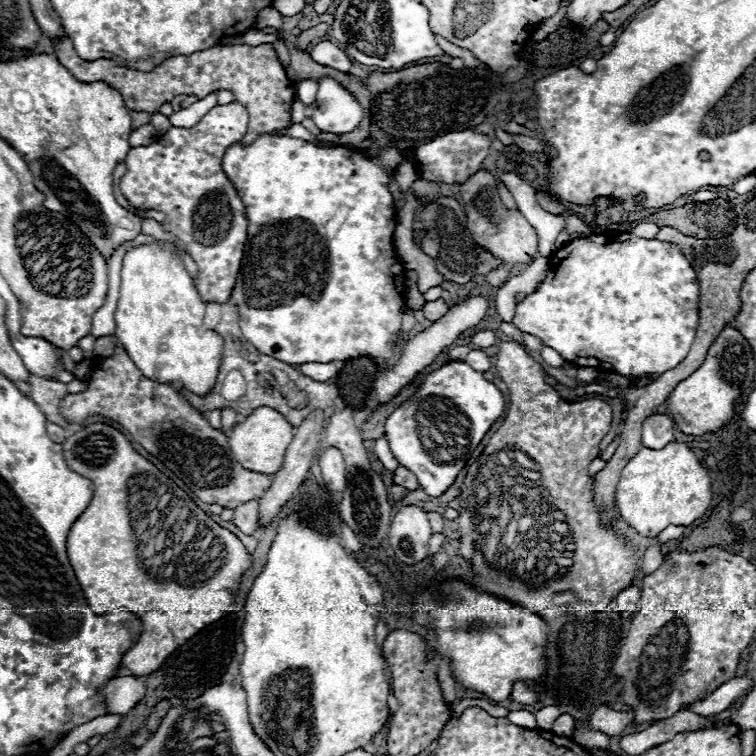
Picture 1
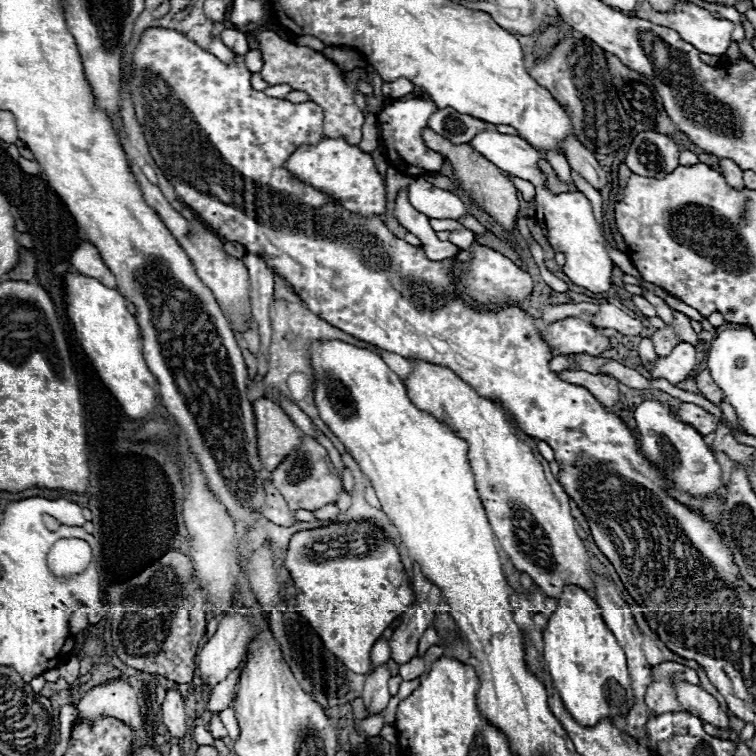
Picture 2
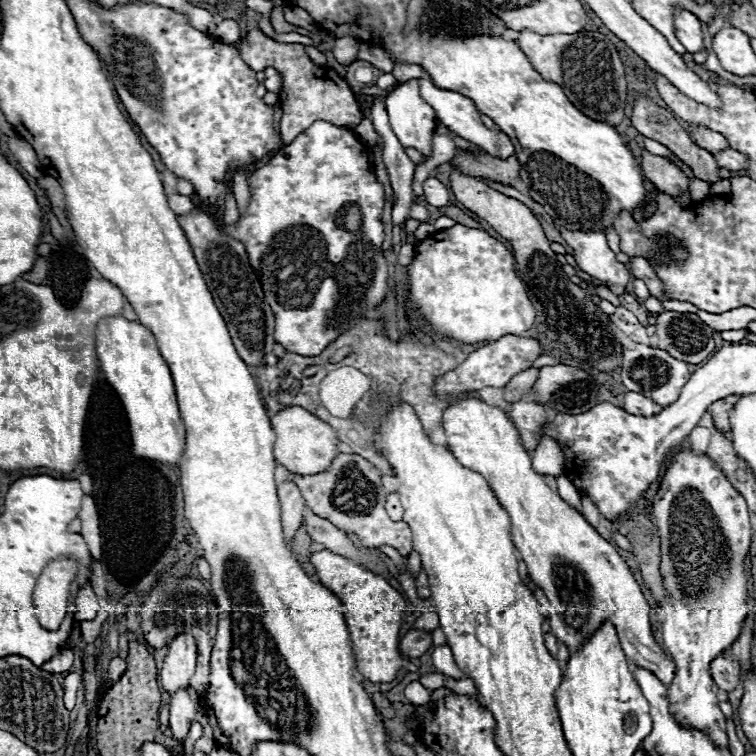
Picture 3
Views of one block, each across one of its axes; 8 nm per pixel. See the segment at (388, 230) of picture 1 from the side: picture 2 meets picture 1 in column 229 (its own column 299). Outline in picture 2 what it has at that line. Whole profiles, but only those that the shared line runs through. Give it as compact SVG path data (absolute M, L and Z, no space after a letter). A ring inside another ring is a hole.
M324 138L316 146L302 146L288 158L284 168L306 184L332 196L350 212L360 216L380 216L386 212L386 186L372 156L362 152L358 146L348 144L344 138Z

